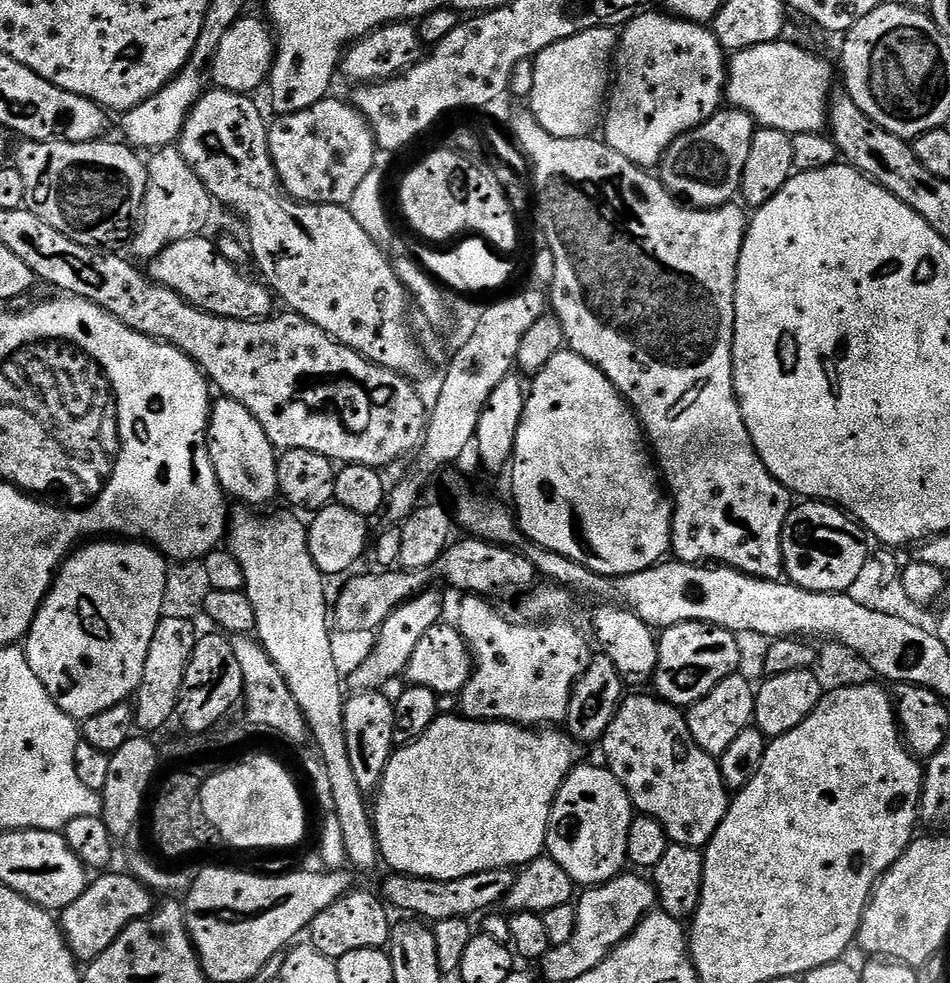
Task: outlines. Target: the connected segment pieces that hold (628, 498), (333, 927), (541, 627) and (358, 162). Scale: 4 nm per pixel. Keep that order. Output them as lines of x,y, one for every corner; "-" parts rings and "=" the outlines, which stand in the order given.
562,350
558,354
554,354
554,358
550,358
550,362
546,362
544,369
535,373
533,380
536,381
530,384
530,391
524,402
522,422
518,426
516,451
510,465
512,496
516,499
514,515
521,532
546,550
562,554
566,558
586,566
591,572
597,572
603,576
638,574
647,568
656,567
669,555
672,547
672,509
674,505
662,483
661,473
658,471
653,453
646,443
646,433
636,413
632,411
632,405
608,381
606,374
602,374
600,368
595,368
590,362
586,362
586,358
582,358
577,352
571,350
=
347,892
338,902
326,906
322,914
314,918
310,929
311,947
316,948
324,956
332,960
342,958
342,954
350,954
350,950
370,950
384,948
392,939
393,921
388,921
389,909
383,899
372,892
=
475,594
463,597
456,612
455,627
464,635
464,640
472,652
474,667
472,676
458,694
459,711
470,720
499,720
505,724
525,726
560,726
567,721
570,694
588,669
594,652
588,649
588,640
576,628
565,622
523,622
515,624
507,620
492,605
491,599
=
325,98
301,112
277,115
276,121
268,124
268,145
280,185
301,204
339,204
346,206
354,198
354,190
362,178
377,167
378,149
372,129
351,103

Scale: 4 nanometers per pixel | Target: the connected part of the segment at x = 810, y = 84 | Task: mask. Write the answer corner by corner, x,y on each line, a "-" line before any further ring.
781,38
731,53
726,64
727,103
750,114
762,128
789,134
824,132
828,124
830,97
834,91
832,68
822,57
786,41

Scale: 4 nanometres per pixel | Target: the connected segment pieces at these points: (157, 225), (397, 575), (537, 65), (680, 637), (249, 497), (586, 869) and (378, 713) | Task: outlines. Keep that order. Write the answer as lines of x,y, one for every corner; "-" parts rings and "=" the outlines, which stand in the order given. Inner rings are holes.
172,145
157,149
147,161
148,184
144,195
144,211
140,225
130,242
135,254
151,260
166,246
181,241
182,238
203,233
210,218
214,201
193,168
186,162
179,147
=
413,568
411,570
380,570
377,571
377,576
356,576
353,575
353,580
345,579
343,581
344,589
340,592
340,597
335,597
334,600
334,624
335,627
342,631
352,630
368,630
376,632
379,630
383,623
386,622
392,614
394,614
396,608
402,606
410,599
414,599
415,596
419,596
423,590
427,589
433,582
432,574
434,574
432,568
=
593,26
585,32
551,44
534,57
534,90
530,97
532,114
538,123
558,138
582,140
597,131
610,88
617,33
608,26
=
688,620
684,624
675,624
663,629
658,636
657,668
651,678
651,683
656,684
655,695
681,710
687,710
702,698
706,698
706,694
710,694
714,686
718,686
718,682
722,682
739,669
736,667
740,664
740,644
736,640
739,640
737,633
728,632
717,624
703,624
697,620
=
220,398
213,403
212,412
208,415
208,453
221,488
233,501
241,500
244,503
241,505
256,506
252,504
268,504
272,499
277,499
280,491
276,469
278,449
270,442
270,438
266,438
266,430
262,430
258,418
254,418
254,414
250,414
242,402
=
581,763
572,769
558,790
548,823
546,852
558,866
566,870
581,889
597,888
621,875
628,864
626,838
634,809
622,782
606,766
595,768
=
383,691
359,692
349,695
344,702
344,725
346,726
346,746
350,750
350,766
358,778
358,786
366,794
377,791
384,777
384,771
394,751
393,701
384,697

